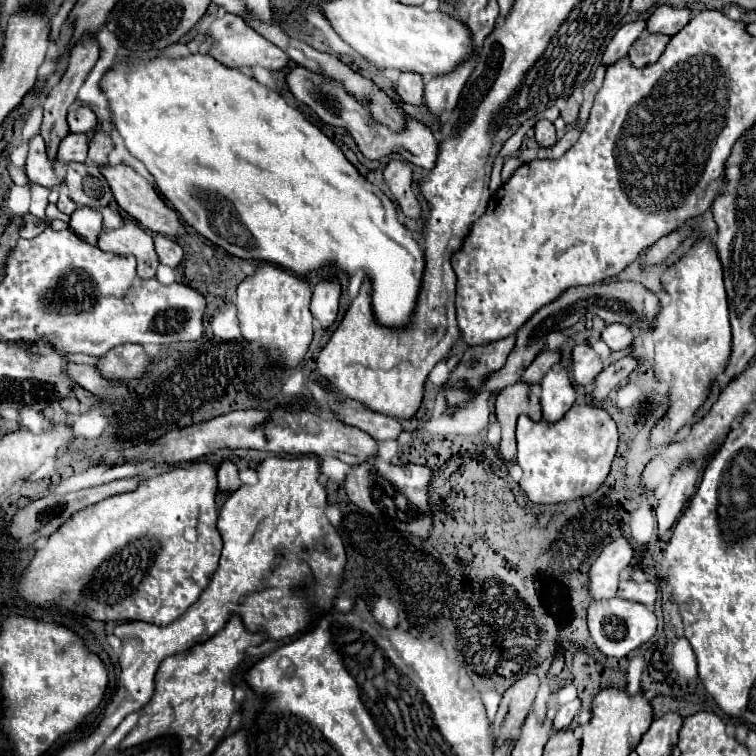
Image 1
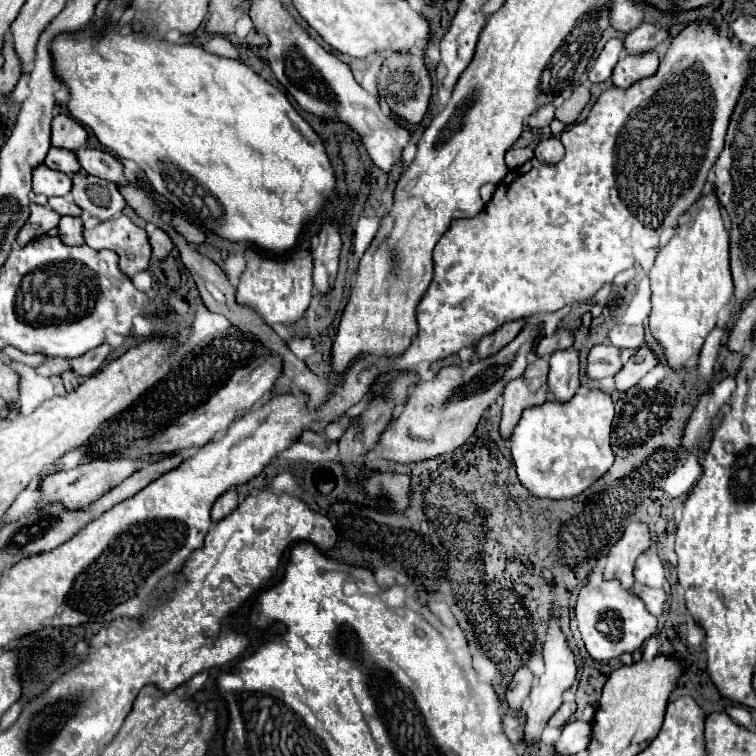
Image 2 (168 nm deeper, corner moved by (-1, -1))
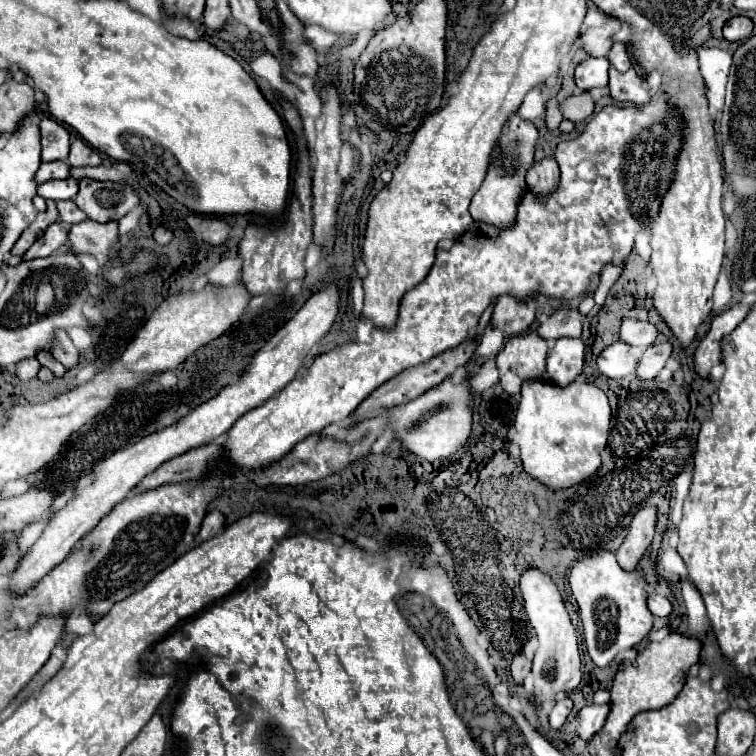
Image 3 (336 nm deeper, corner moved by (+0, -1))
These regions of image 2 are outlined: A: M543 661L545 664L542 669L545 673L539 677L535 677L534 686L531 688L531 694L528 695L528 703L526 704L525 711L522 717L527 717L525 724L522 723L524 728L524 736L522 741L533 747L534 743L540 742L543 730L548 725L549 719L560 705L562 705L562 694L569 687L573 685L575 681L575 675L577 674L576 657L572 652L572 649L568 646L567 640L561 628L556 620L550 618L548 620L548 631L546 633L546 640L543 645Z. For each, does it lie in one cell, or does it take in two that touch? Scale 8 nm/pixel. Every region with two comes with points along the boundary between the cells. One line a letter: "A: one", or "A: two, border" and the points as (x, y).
A: one

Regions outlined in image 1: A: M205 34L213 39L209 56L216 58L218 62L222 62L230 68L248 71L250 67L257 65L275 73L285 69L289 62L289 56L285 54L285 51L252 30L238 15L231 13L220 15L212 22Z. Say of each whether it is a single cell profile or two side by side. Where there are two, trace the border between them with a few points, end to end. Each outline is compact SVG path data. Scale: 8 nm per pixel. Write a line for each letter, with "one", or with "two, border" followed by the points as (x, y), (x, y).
A: one

